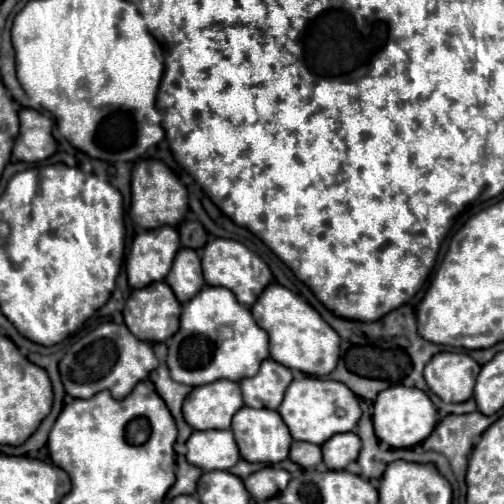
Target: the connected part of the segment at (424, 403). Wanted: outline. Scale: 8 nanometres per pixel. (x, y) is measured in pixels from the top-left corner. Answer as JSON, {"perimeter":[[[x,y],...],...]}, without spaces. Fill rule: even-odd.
{"perimeter":[[[392,384],[390,388],[382,390],[374,402],[374,430],[376,436],[388,444],[390,448],[412,448],[426,440],[438,422],[436,408],[426,392],[418,388],[406,388],[404,384]]]}

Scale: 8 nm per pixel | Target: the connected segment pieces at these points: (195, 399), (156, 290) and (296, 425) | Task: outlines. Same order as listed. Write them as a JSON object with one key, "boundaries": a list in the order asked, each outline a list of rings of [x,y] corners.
{"boundaries":[[[[216,380],[214,384],[198,386],[186,396],[182,412],[184,420],[194,430],[230,428],[232,416],[244,406],[238,382]]],[[[160,280],[158,284],[134,290],[124,308],[124,322],[140,340],[164,342],[178,332],[180,308],[172,288]]],[[[300,376],[294,378],[286,396],[278,408],[282,420],[290,428],[294,440],[304,440],[312,444],[324,444],[330,436],[340,432],[350,432],[360,420],[358,398],[346,384],[338,384],[336,380],[322,380],[316,376]]]]}

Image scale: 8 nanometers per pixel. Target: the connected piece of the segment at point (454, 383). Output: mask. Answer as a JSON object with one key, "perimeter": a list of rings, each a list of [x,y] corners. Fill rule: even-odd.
{"perimeter":[[[440,352],[424,368],[428,388],[444,402],[466,402],[474,394],[480,364],[464,352]]]}

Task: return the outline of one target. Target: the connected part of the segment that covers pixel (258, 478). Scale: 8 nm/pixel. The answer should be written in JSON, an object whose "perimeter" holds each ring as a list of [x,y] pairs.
{"perimeter":[[[266,466],[266,468],[250,474],[244,480],[246,490],[258,502],[276,496],[278,492],[282,492],[288,486],[288,482],[290,482],[290,472],[286,472],[282,468],[274,468],[274,466]]]}

